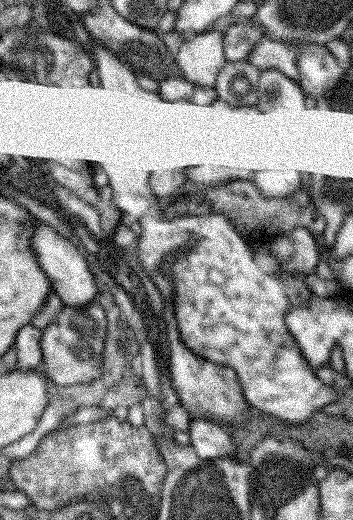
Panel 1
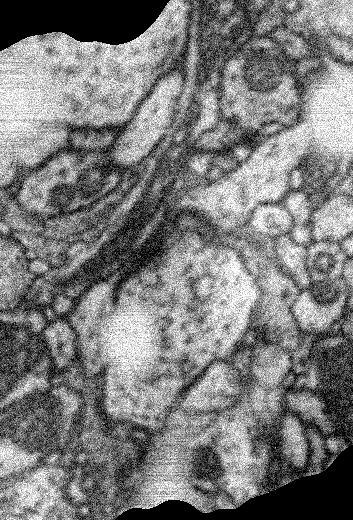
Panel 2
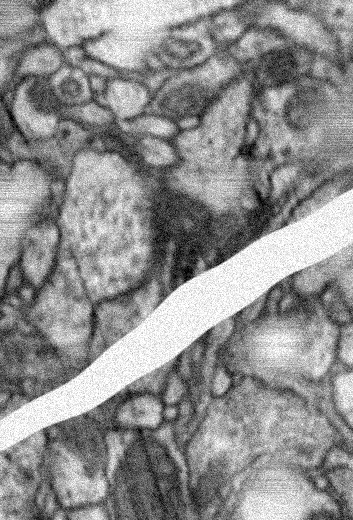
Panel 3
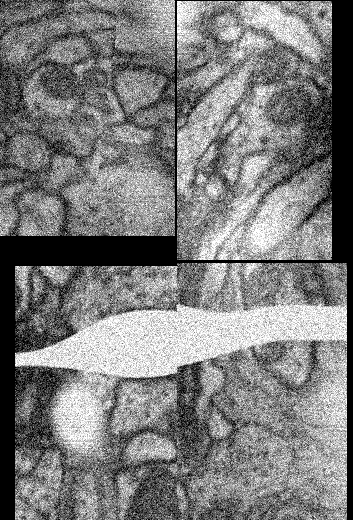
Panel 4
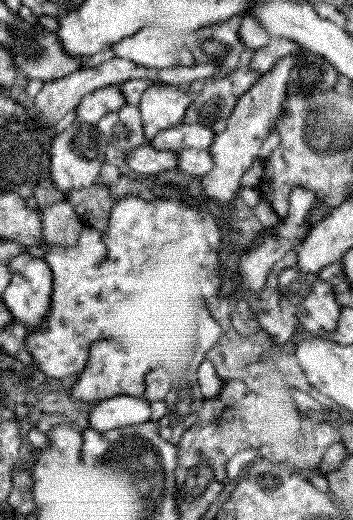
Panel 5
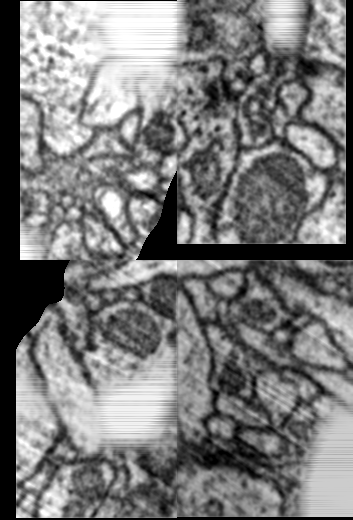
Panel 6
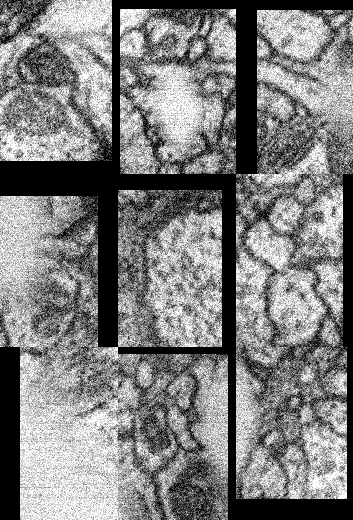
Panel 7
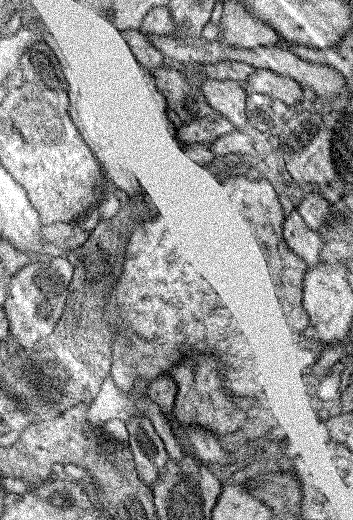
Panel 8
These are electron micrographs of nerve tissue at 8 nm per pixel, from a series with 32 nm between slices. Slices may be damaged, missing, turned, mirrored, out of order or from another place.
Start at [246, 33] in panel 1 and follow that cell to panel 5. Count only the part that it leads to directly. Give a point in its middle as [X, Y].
[133, 90]

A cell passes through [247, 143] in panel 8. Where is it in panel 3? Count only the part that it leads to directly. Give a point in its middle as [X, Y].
[90, 113]

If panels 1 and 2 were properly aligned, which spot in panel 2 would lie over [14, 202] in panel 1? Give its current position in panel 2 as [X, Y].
[188, 39]

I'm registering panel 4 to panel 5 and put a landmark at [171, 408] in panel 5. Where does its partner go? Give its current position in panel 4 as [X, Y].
[177, 446]

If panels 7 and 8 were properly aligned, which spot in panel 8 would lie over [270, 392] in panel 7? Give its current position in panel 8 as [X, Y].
[250, 423]

